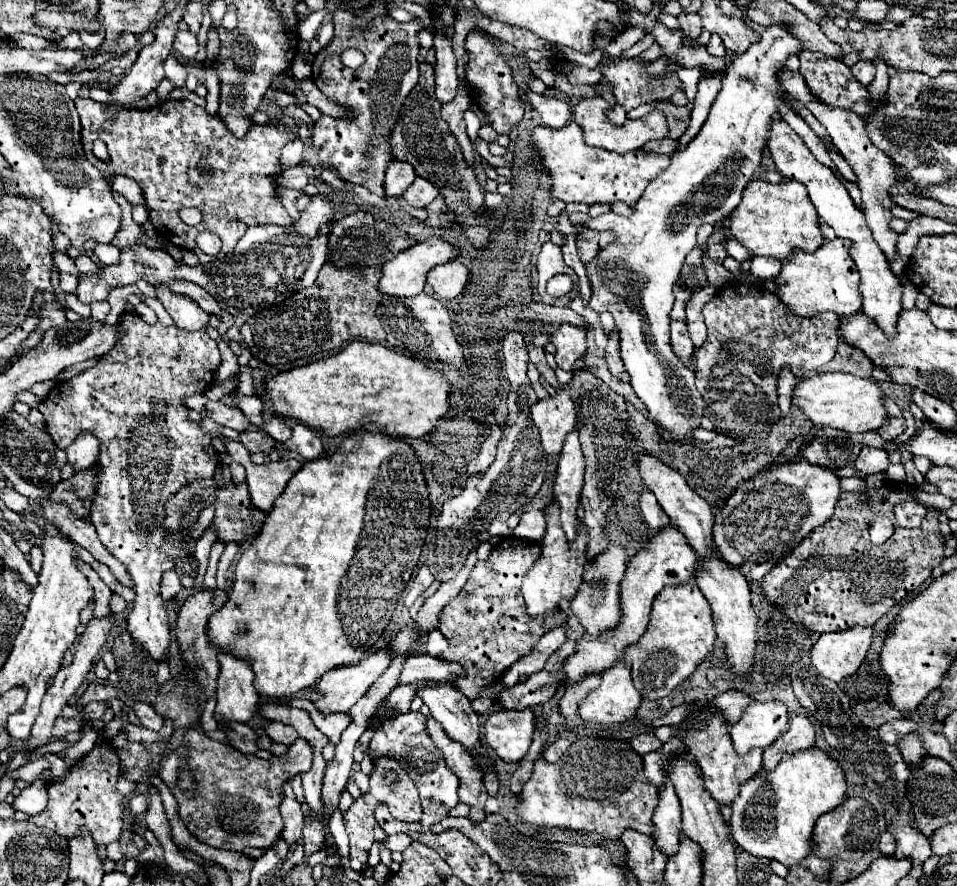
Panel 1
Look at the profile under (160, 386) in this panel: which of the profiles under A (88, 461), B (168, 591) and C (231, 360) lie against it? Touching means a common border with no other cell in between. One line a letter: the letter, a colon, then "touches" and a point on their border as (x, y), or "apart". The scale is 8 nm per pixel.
A: touches (93, 435)
B: touches (160, 585)
C: touches (221, 359)

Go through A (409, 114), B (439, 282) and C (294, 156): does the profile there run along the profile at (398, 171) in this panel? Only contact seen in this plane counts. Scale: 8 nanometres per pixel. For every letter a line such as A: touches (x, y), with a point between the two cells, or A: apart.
A: touches (407, 162)
B: apart
C: apart

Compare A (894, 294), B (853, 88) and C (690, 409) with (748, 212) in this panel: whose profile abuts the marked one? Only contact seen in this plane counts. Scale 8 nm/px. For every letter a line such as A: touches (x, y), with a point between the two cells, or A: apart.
A: touches (807, 194)
B: apart
C: touches (741, 197)

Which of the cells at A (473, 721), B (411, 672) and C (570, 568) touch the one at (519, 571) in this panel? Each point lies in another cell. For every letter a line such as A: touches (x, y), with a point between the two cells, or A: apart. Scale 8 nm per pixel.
A: touches (461, 692)
B: touches (456, 662)
C: touches (521, 586)

